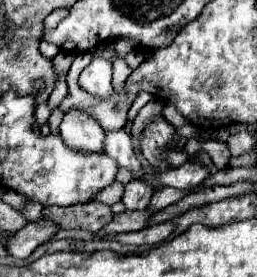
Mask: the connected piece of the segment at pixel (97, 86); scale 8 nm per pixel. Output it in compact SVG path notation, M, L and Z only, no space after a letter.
M93 58L91 64L81 72L79 86L89 92L91 96L97 96L101 100L109 98L113 94L111 86L111 62L105 58Z

